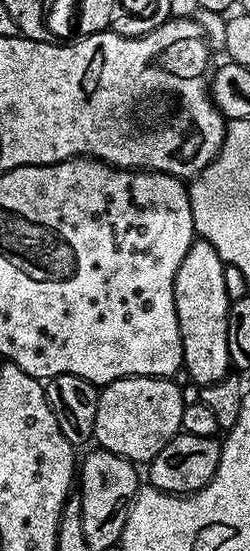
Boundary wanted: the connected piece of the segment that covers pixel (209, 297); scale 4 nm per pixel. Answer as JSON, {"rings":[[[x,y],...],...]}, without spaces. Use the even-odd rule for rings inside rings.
{"rings":[[[196,238],[189,246],[189,254],[185,254],[185,259],[181,262],[180,269],[177,270],[177,278],[173,286],[177,326],[181,330],[181,346],[183,347],[182,371],[187,372],[188,378],[195,383],[195,386],[221,382],[233,368],[229,354],[229,318],[232,301],[225,294],[224,263],[224,260],[217,254],[217,250],[209,246],[207,240]]]}

